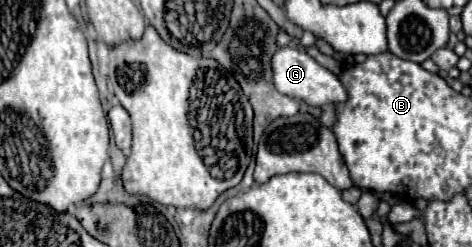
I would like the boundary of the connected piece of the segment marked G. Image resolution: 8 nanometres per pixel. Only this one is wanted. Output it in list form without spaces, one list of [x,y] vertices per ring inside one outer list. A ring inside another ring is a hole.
[[[280,47],[276,55],[272,55],[272,79],[280,93],[288,97],[302,99],[308,105],[322,107],[322,105],[336,105],[346,101],[346,91],[336,75],[332,75],[328,69],[318,65],[306,51],[296,47]]]

